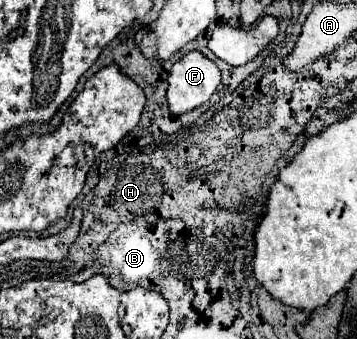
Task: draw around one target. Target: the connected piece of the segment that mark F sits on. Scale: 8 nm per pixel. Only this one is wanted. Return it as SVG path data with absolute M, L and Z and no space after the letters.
M188 51L172 65L168 83L170 109L174 115L182 115L212 97L220 85L220 69L200 51Z

